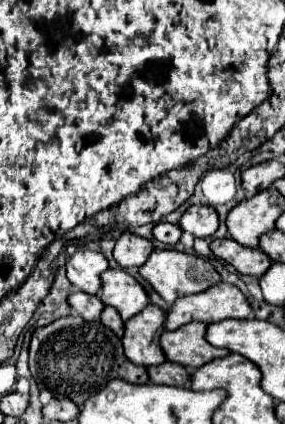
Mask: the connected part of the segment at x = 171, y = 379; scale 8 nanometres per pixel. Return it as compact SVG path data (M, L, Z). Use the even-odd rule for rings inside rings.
M165 361L155 367L147 367L149 381L155 385L175 385L175 387L189 387L189 371L177 363Z

